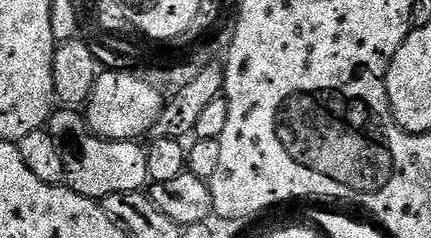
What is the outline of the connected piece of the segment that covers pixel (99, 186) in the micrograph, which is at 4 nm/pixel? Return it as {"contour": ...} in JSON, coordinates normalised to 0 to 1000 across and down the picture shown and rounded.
{"contour":[[[142,450],[109,513],[109,555],[142,613],[151,689],[148,773],[183,819],[218,836],[241,836],[248,819],[267,819],[285,803],[316,811],[334,798],[348,773],[339,613],[316,588],[251,592],[244,576],[227,576],[206,538],[200,496],[190,479],[186,492],[179,475],[186,471],[160,450]]]}

